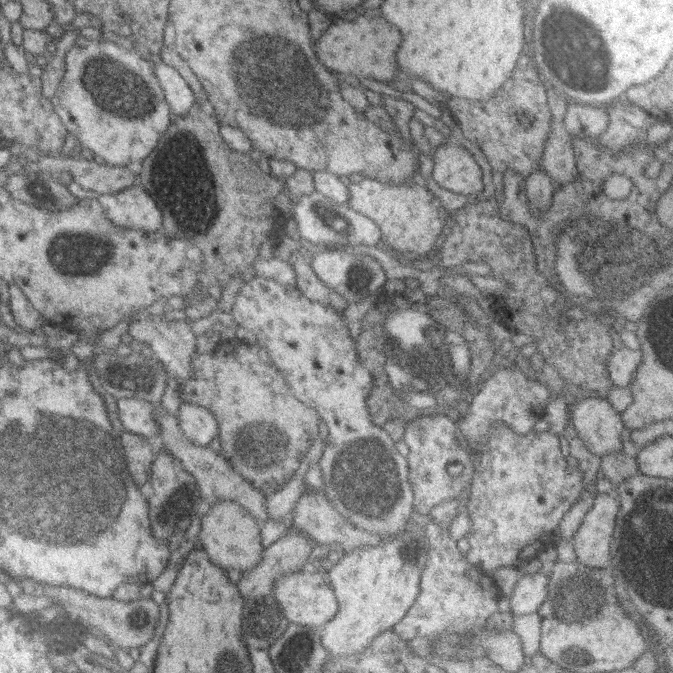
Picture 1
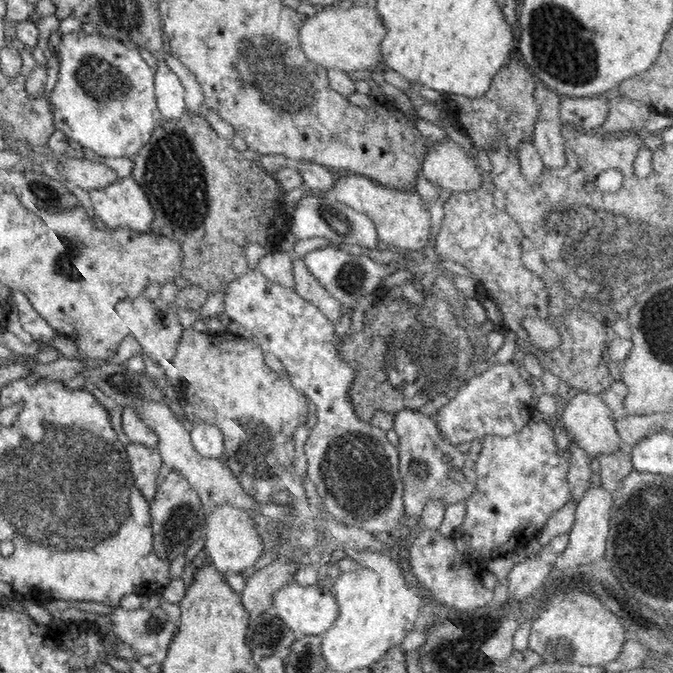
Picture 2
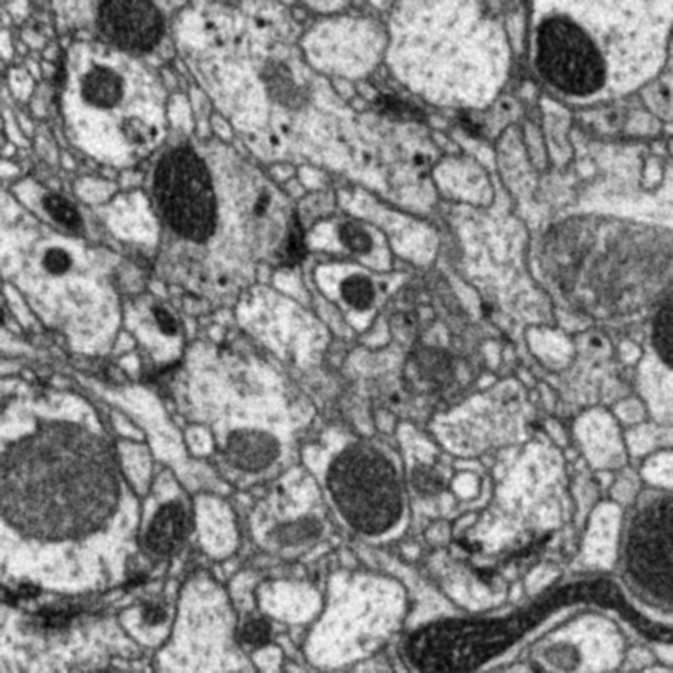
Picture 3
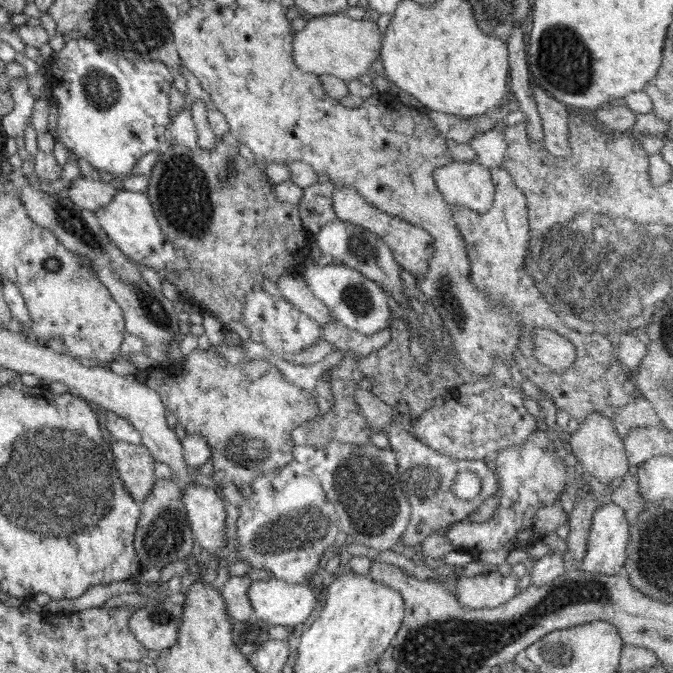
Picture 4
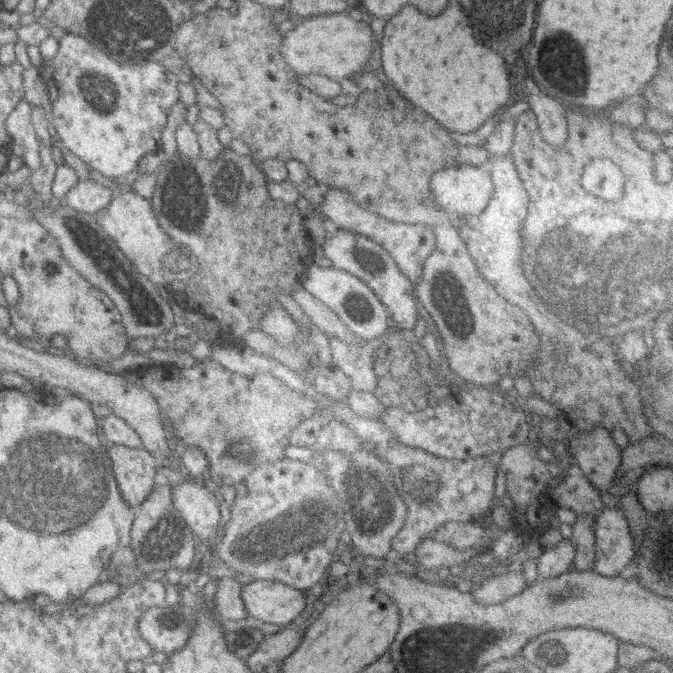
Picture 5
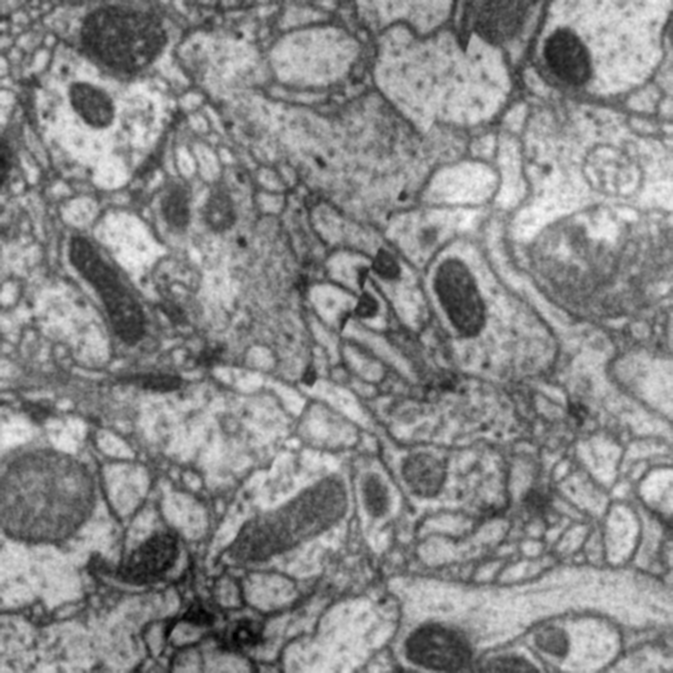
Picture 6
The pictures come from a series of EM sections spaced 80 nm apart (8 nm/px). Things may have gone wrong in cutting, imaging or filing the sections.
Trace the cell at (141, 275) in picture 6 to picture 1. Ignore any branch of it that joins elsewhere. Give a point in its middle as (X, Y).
(134, 209)

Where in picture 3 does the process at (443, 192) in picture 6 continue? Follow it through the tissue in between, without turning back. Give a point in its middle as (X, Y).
(459, 178)

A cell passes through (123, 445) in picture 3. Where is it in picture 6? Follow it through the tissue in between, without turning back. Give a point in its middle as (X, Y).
(127, 483)

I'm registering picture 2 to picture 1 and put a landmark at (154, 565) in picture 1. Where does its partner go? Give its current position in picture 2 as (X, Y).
(162, 573)

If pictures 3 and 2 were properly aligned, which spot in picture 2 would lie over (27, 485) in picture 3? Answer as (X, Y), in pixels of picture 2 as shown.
(35, 493)

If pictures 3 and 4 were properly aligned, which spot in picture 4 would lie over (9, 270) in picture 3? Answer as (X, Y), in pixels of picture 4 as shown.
(9, 270)

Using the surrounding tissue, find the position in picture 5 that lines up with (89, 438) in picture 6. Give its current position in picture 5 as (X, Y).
(94, 428)

